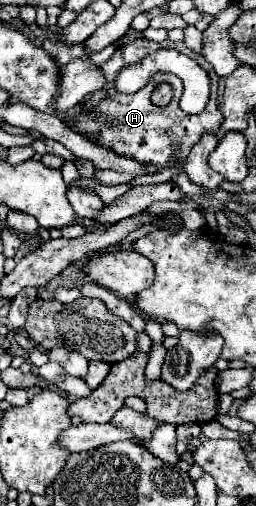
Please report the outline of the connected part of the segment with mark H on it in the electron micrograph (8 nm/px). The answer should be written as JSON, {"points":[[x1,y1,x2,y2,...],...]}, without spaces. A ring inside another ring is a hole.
{"points":[[136,40,132,44,126,44,126,46,120,46,114,56,102,64,102,72,106,74,106,88,108,88,108,100,101,100,92,110,85,114,80,114,72,122,72,127,75,131,79,132,85,138,93,140,102,148,108,148,120,156,126,156,126,158,136,158,138,162,152,162,152,164,168,164,170,160,176,160,178,164,184,162,184,156,188,156,188,148,192,148,192,144,196,144,196,140,200,140,200,132,216,132,218,126,220,126,220,114,218,114,218,108,216,108,216,90,218,90,218,74,214,72,212,64,192,52,184,42,162,42,162,44,156,44,156,42,150,42,150,40],[160,48,174,48,178,52,184,52,186,56,190,56,192,60,196,60,204,70,208,70,210,74,210,80,212,80,212,90,210,90,210,100,204,108,204,112,200,114,184,114,182,108,178,106,180,102,180,96,182,96,182,80,174,74,166,74,166,72,156,72,146,86,142,86,138,92,134,94,124,94,124,92,118,92,116,86,114,86,114,80,118,76,120,70,132,66,132,64,138,64,142,58,146,58,148,54,160,50],[158,82,168,82,174,90,174,98,168,106,164,108,158,108,150,102,150,94,154,90,154,86]]}

